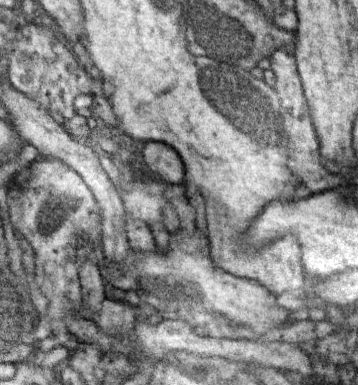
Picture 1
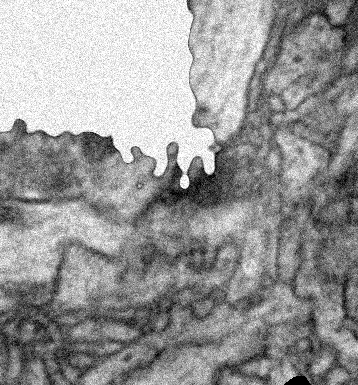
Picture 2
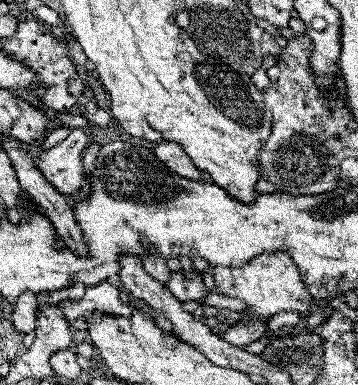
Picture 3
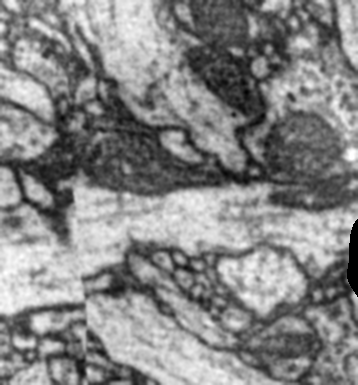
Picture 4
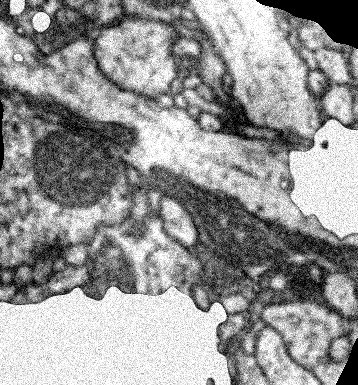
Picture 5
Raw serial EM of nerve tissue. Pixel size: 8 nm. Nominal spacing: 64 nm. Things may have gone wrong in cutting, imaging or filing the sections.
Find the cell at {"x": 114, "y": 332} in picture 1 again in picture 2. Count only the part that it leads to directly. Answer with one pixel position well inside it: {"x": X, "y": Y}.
{"x": 281, "y": 306}

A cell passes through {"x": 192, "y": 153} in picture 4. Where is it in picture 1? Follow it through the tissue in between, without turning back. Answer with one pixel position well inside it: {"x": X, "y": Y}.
{"x": 161, "y": 160}

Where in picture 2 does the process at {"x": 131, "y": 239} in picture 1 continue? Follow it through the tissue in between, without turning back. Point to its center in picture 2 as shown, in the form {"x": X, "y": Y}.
{"x": 226, "y": 259}

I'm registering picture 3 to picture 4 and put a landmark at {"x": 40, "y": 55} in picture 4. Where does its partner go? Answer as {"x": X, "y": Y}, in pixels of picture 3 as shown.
{"x": 40, "y": 42}

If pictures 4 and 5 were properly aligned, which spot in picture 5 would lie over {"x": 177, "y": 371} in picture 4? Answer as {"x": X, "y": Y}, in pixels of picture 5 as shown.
{"x": 252, "y": 21}

